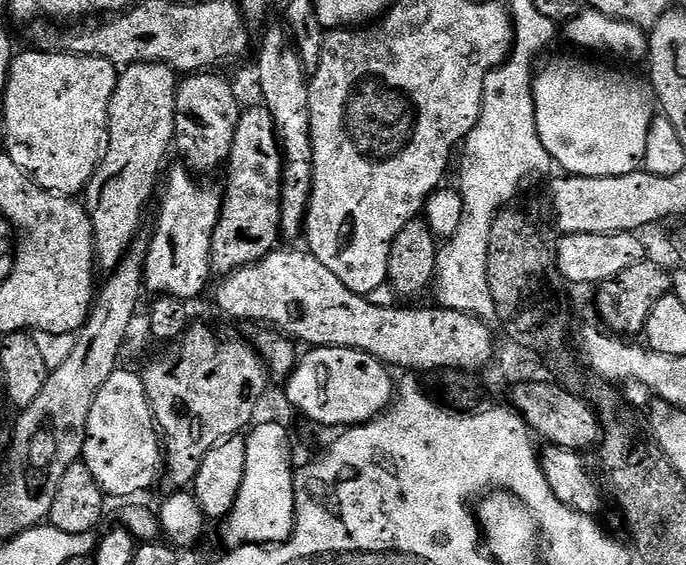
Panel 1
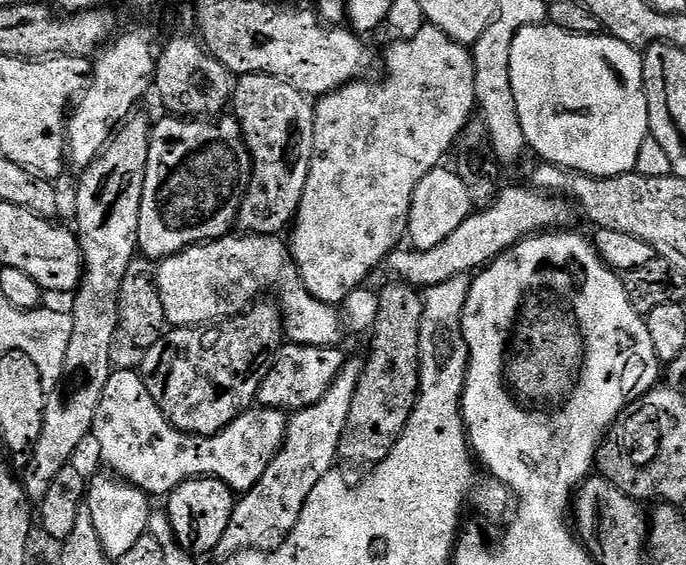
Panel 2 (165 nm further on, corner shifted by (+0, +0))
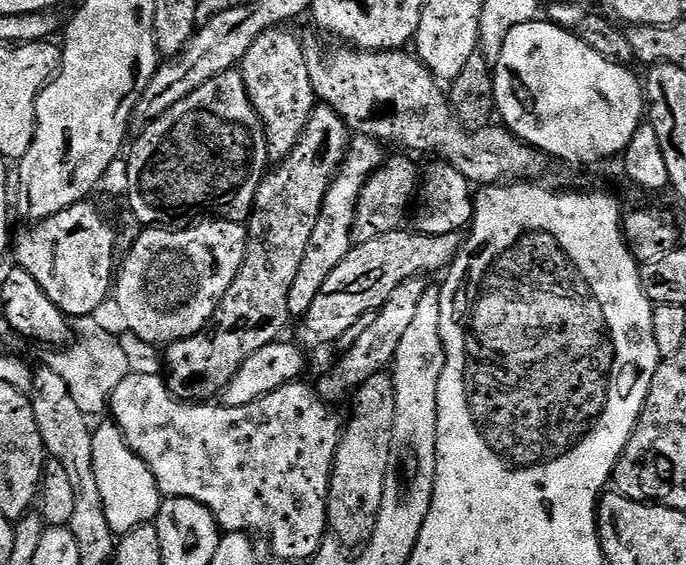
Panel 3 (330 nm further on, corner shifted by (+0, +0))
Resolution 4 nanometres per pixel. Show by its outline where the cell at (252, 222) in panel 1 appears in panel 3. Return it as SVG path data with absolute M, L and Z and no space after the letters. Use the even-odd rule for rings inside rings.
M284 26L266 29L238 65L238 70L244 75L250 102L264 127L268 158L272 162L284 160L291 154L318 104L310 82L308 59L304 56L305 45L287 30Z

